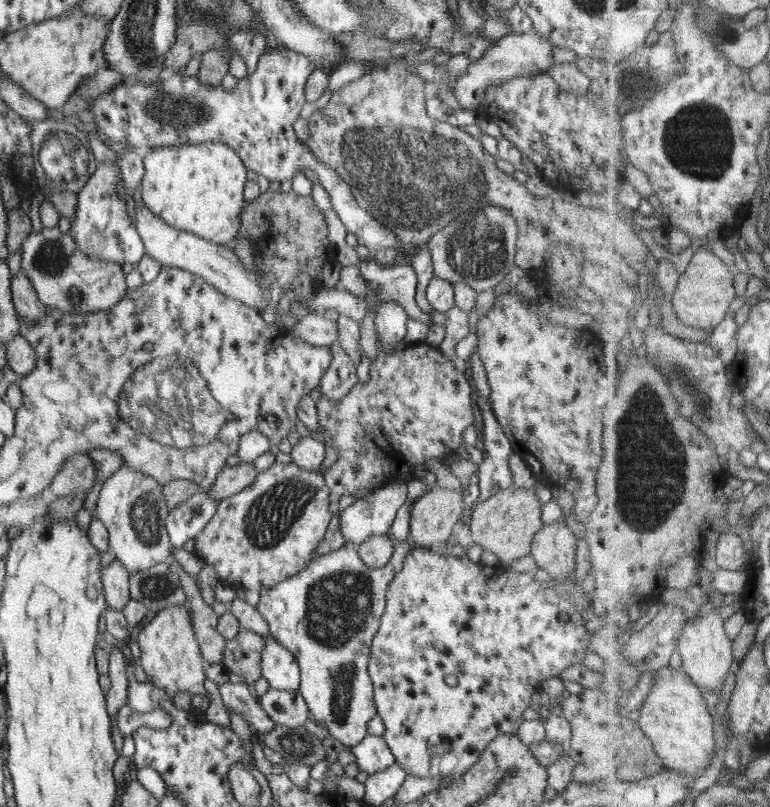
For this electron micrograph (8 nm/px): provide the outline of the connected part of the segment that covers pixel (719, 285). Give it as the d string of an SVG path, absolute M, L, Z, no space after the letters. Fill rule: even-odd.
M698 244L698 251L690 268L683 273L681 283L672 302L680 318L690 327L716 328L728 318L731 310L741 302L736 290L736 269L731 268L705 245Z

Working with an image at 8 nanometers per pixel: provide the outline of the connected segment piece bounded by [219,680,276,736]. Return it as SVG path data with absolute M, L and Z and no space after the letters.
M228 680L219 685L219 691L225 708L229 708L229 712L240 714L257 736L272 730L276 725L264 712L259 700L252 696L246 682L234 683Z

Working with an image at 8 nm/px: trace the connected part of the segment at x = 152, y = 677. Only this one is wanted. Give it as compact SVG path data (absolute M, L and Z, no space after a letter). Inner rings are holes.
M179 603L160 610L139 632L138 644L139 660L146 673L147 682L171 695L183 690L192 695L207 696L208 692L204 687L206 663L202 658L187 605Z

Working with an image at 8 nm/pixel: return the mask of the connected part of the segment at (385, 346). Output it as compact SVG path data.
M386 300L376 309L374 328L378 333L378 346L382 351L394 351L396 343L406 337L409 316L396 300Z

